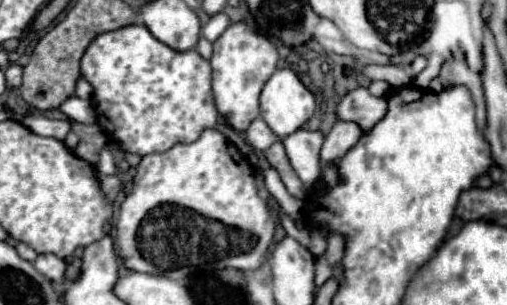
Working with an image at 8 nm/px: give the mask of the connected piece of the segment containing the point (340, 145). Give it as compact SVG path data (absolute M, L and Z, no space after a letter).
M335 121L321 149L321 161L325 163L325 183L337 183L337 171L333 171L329 163L333 163L333 159L341 159L341 155L345 155L345 151L349 151L349 147L353 147L353 143L357 143L359 137L361 137L359 125Z

